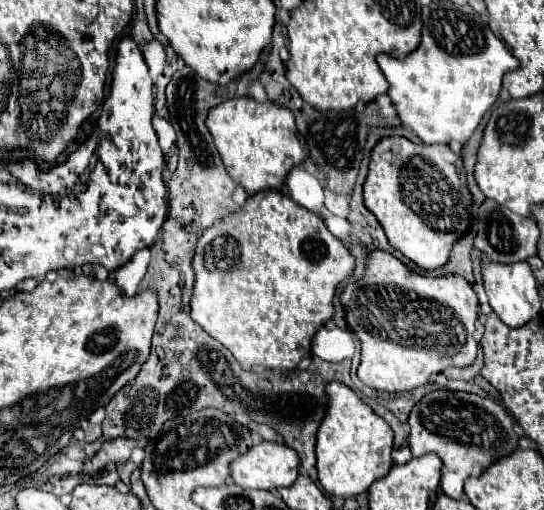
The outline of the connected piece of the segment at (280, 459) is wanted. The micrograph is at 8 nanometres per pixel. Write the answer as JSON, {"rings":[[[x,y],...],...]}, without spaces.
{"rings":[[[261,442],[231,462],[231,478],[241,488],[275,490],[291,486],[299,476],[297,452],[285,444]]]}

